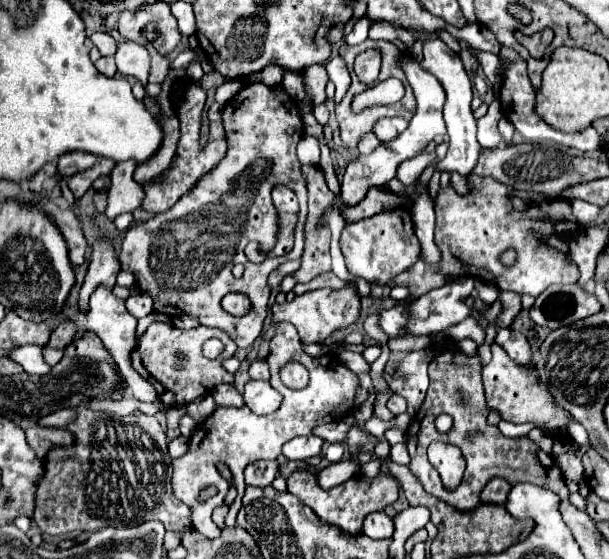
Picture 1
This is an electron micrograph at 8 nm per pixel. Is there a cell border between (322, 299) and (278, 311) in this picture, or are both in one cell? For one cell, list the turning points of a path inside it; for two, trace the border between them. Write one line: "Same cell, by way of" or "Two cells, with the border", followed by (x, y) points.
Same cell, by way of (312, 299)

